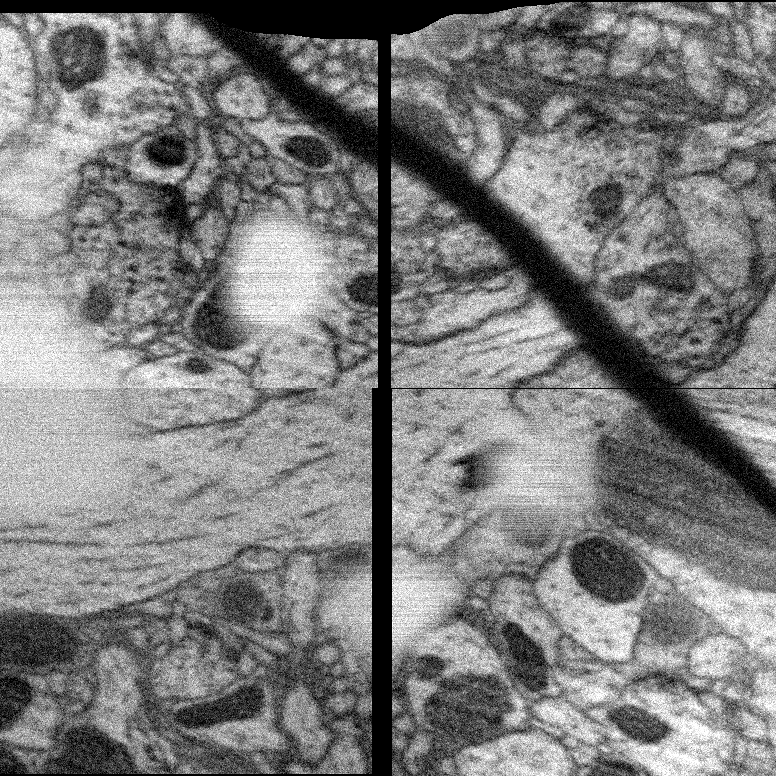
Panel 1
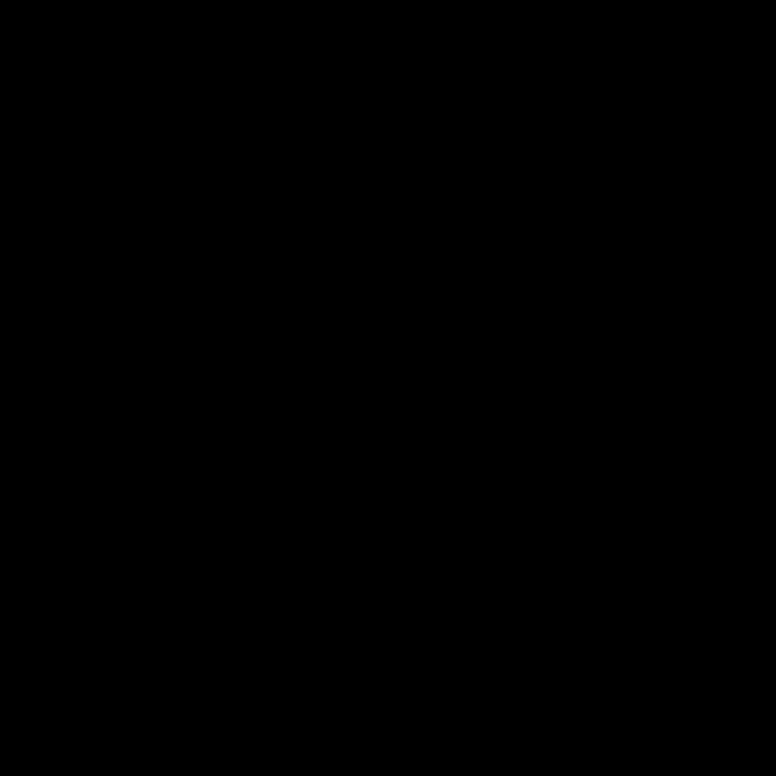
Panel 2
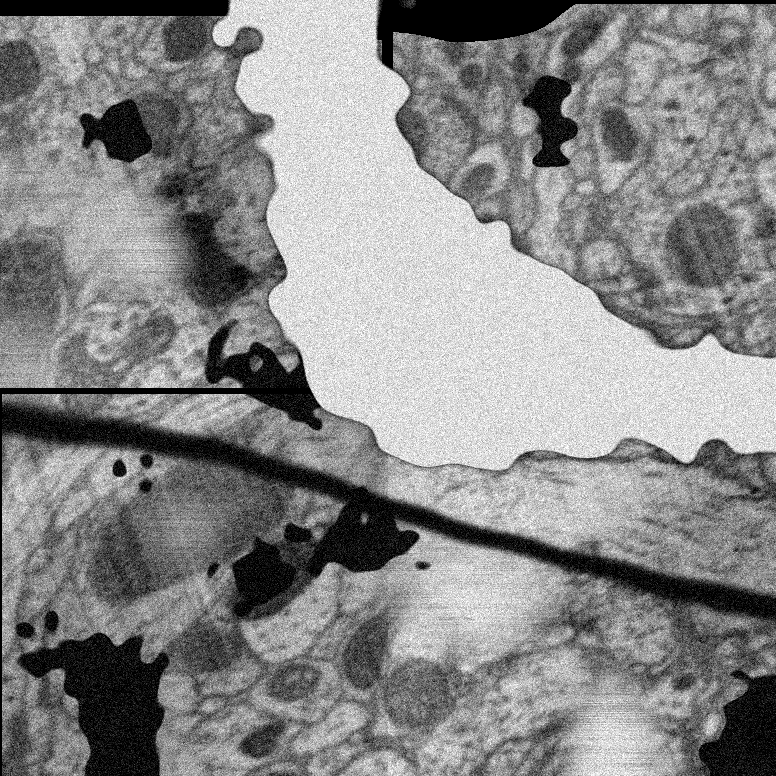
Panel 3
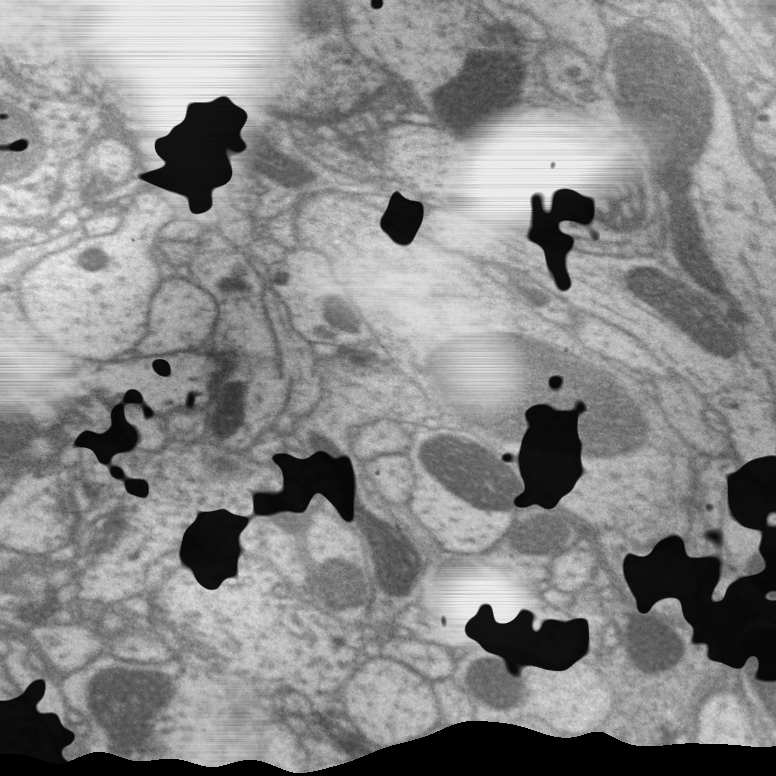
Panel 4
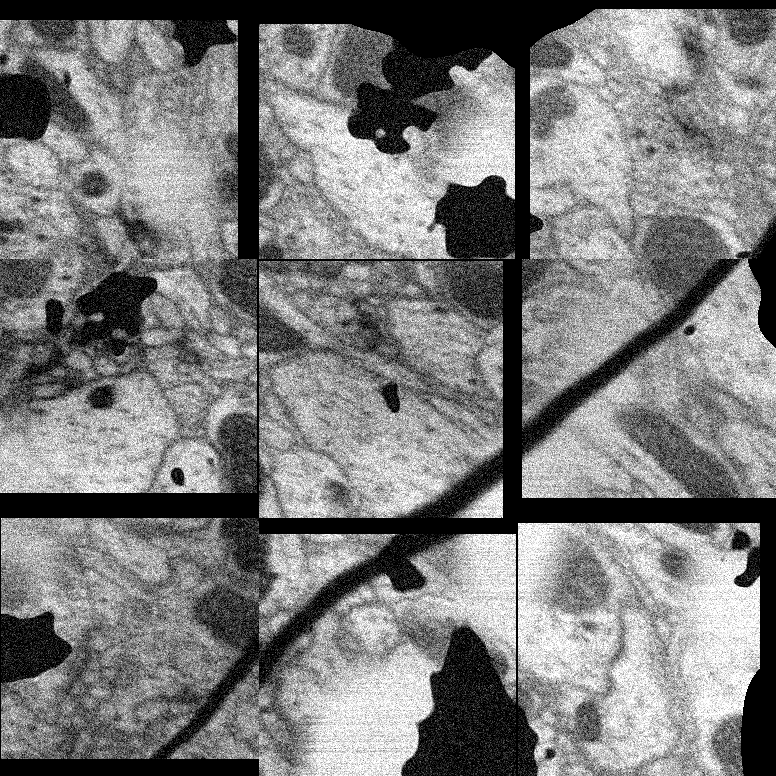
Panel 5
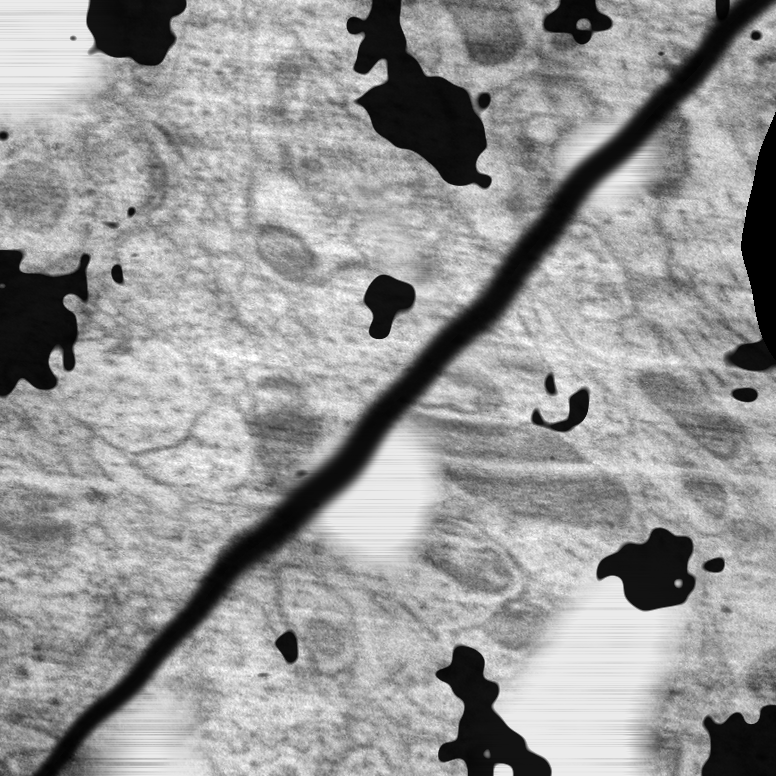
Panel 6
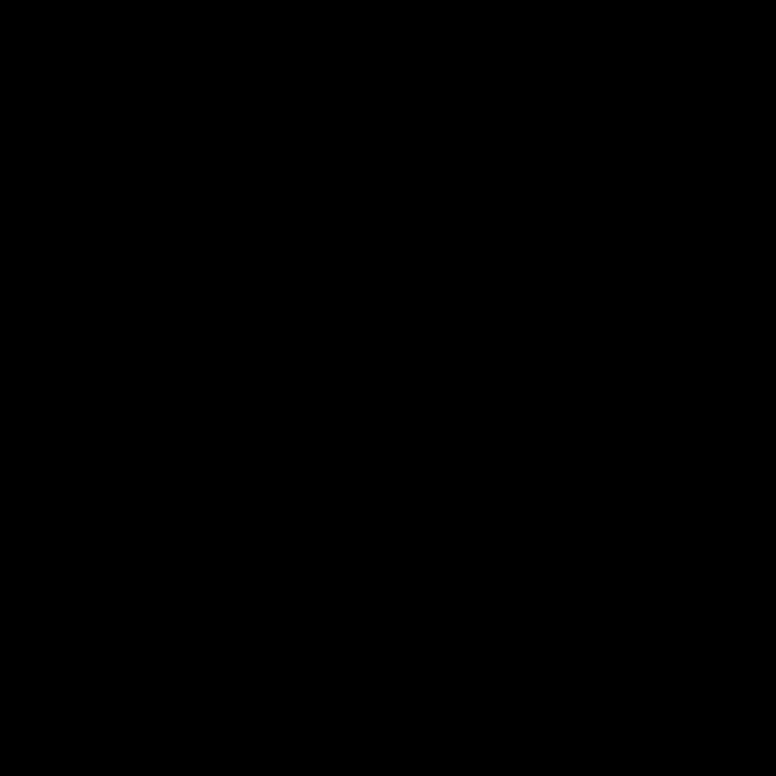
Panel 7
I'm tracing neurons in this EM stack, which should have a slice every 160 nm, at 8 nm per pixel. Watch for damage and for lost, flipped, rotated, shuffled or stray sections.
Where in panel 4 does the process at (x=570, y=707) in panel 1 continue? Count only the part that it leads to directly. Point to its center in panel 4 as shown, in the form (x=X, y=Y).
(x=425, y=626)

